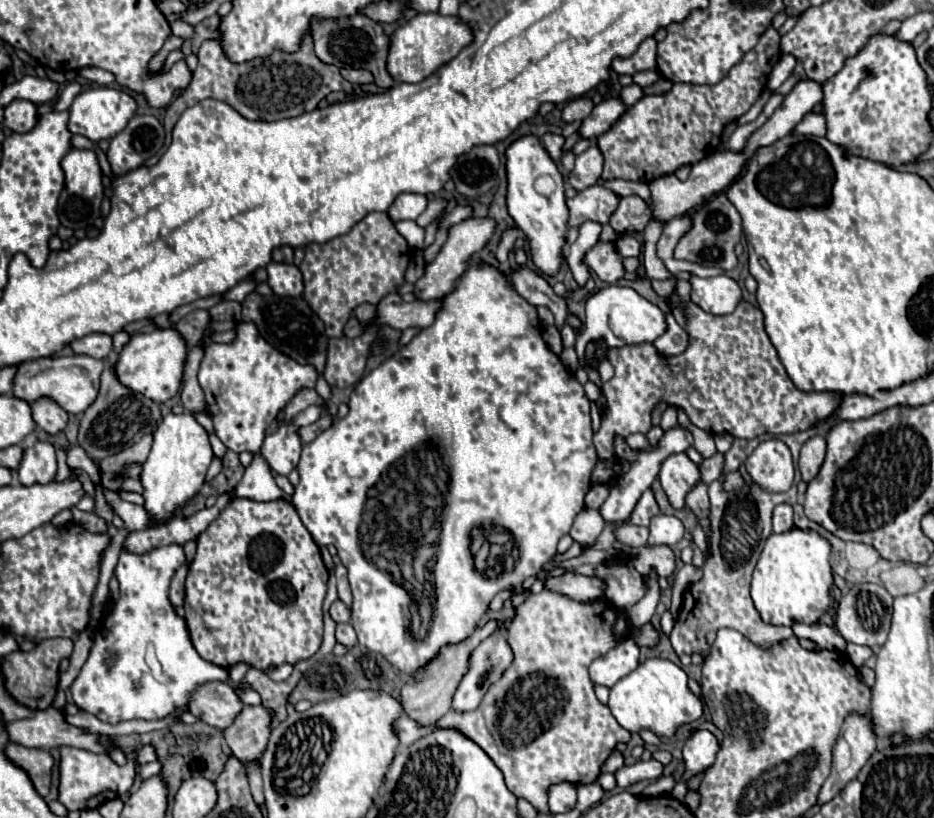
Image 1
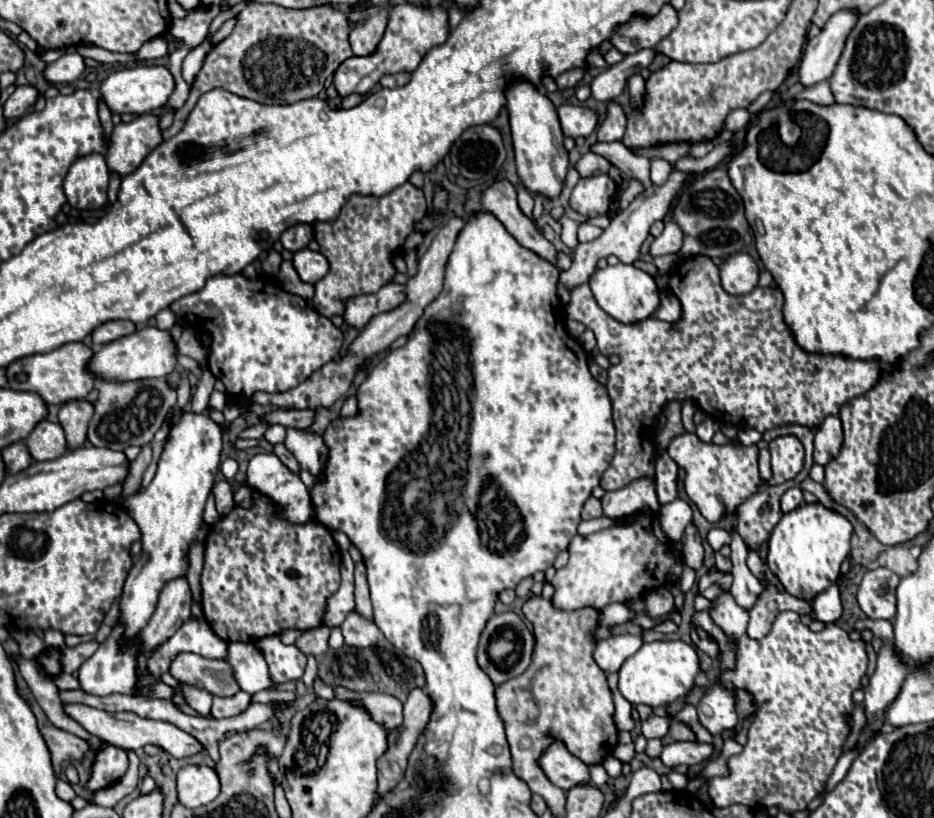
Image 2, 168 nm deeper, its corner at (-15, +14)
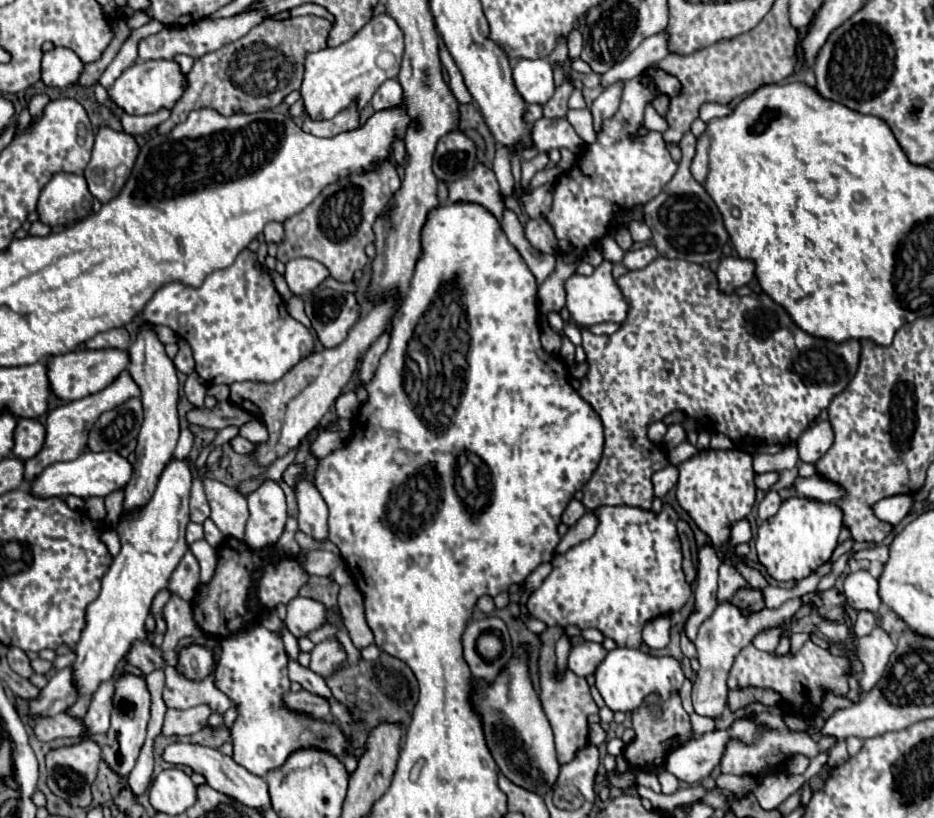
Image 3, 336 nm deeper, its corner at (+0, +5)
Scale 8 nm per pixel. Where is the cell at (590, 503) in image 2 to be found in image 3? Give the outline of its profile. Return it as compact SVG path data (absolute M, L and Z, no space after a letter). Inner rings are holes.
M573 499L573 501L567 505L565 513L563 513L563 523L571 527L573 523L577 523L577 521L581 519L581 515L583 515L585 511L587 511L587 509L583 507L583 503L581 503L581 501L577 501L577 499Z

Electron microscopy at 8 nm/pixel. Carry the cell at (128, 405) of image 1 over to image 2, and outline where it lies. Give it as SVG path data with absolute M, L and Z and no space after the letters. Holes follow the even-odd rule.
M148 378L148 380L136 380L136 382L108 382L100 380L98 382L98 400L96 400L96 412L90 420L88 428L88 440L94 446L104 446L110 450L126 450L128 446L144 446L150 444L156 430L162 426L166 414L170 408L176 406L176 392L160 378Z

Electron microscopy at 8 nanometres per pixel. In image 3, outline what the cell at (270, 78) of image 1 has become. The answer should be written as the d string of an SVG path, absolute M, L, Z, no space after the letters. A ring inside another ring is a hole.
M317 15L289 17L283 21L265 19L241 39L203 55L187 75L183 97L171 109L171 117L157 127L157 133L169 133L177 123L185 121L189 111L201 107L217 109L223 115L259 113L277 107L291 91L301 89L305 57L327 47L329 29L331 23Z

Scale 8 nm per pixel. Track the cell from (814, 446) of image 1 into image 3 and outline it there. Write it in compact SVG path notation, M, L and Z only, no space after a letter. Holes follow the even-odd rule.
M827 421L817 423L815 427L811 427L809 431L805 431L799 441L797 441L797 449L799 449L799 459L805 463L817 463L833 445L833 429Z

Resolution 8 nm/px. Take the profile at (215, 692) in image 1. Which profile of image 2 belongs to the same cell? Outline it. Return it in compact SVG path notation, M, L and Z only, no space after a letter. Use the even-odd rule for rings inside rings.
M180 652L170 664L170 674L180 682L206 688L214 696L232 696L240 690L226 660L210 660L192 652Z

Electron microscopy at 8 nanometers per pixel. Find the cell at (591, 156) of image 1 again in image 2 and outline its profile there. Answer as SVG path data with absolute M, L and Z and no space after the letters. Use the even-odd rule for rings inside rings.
M610 102L608 104L608 112L604 122L600 124L596 136L600 142L614 142L614 140L622 140L624 130L626 130L626 112L618 102Z

